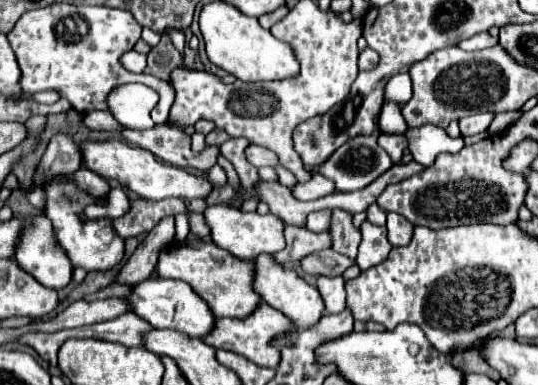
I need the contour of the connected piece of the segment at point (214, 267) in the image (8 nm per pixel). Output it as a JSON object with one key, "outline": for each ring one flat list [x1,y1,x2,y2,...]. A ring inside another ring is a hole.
{"outline":[[187,238,183,244,167,246,157,262,157,272,161,278,173,278,187,282,193,292,197,292,213,310,217,318,237,318,243,320,251,316,259,304,261,296,255,292,255,262,253,260,235,260,229,252,215,248,211,242]]}

